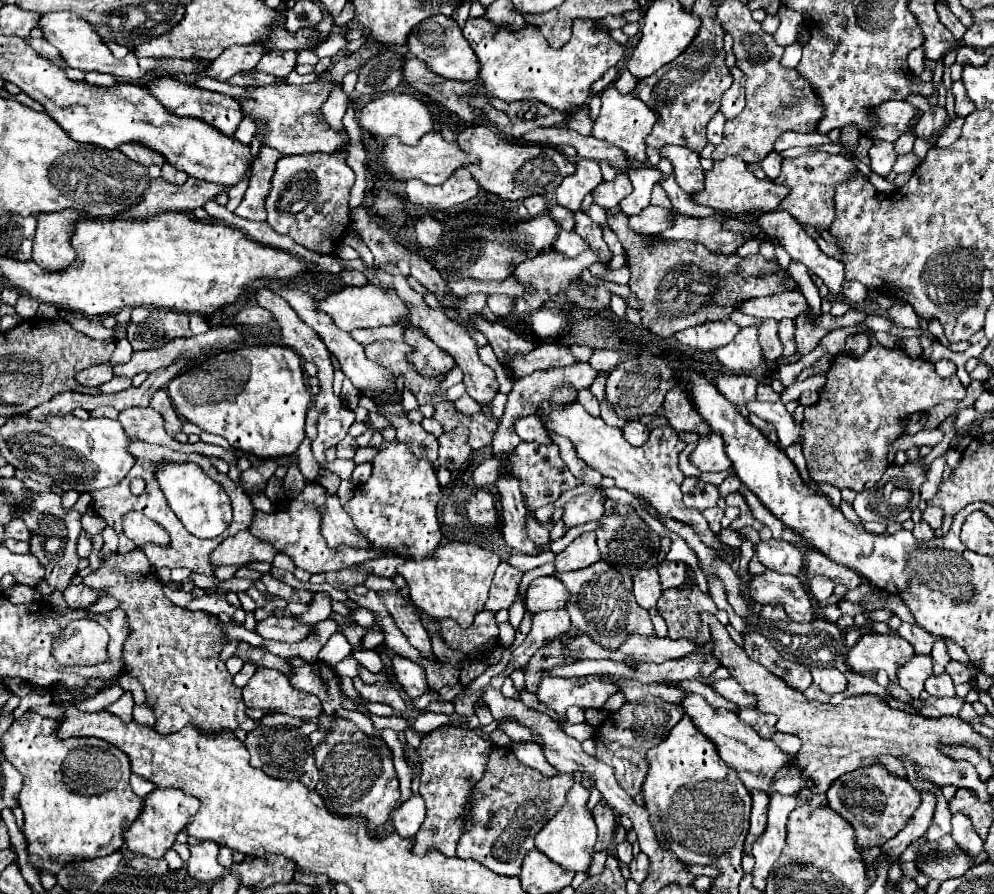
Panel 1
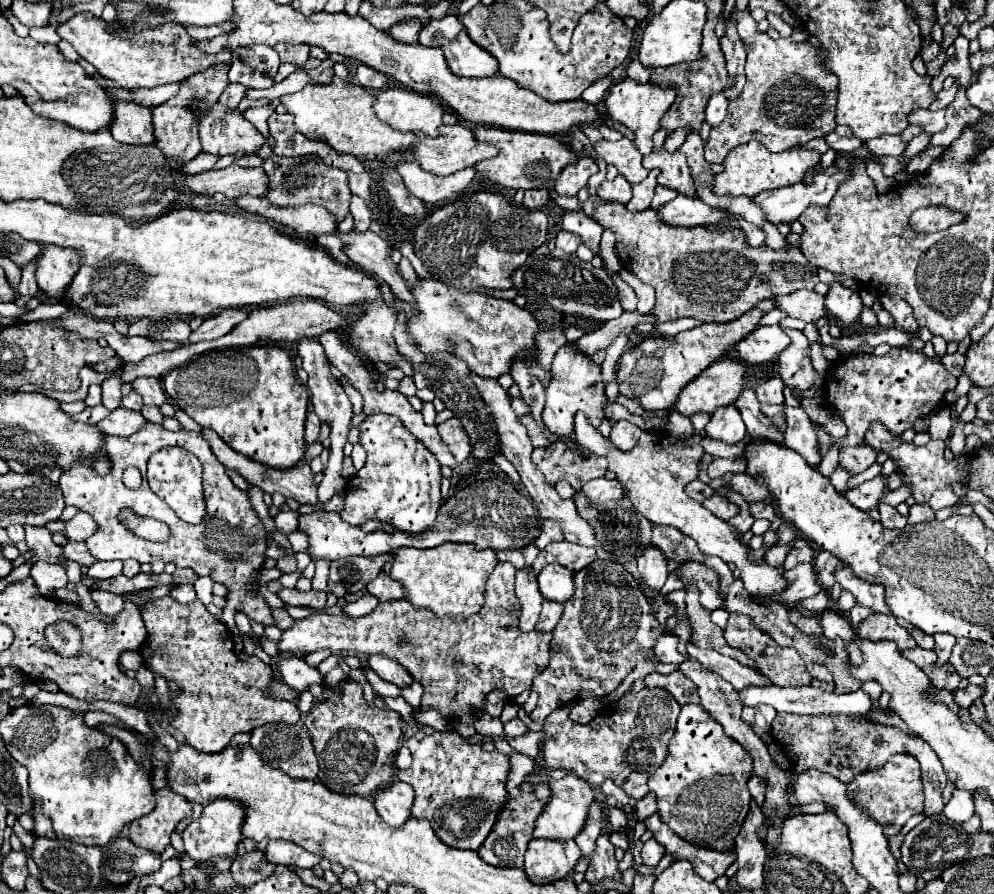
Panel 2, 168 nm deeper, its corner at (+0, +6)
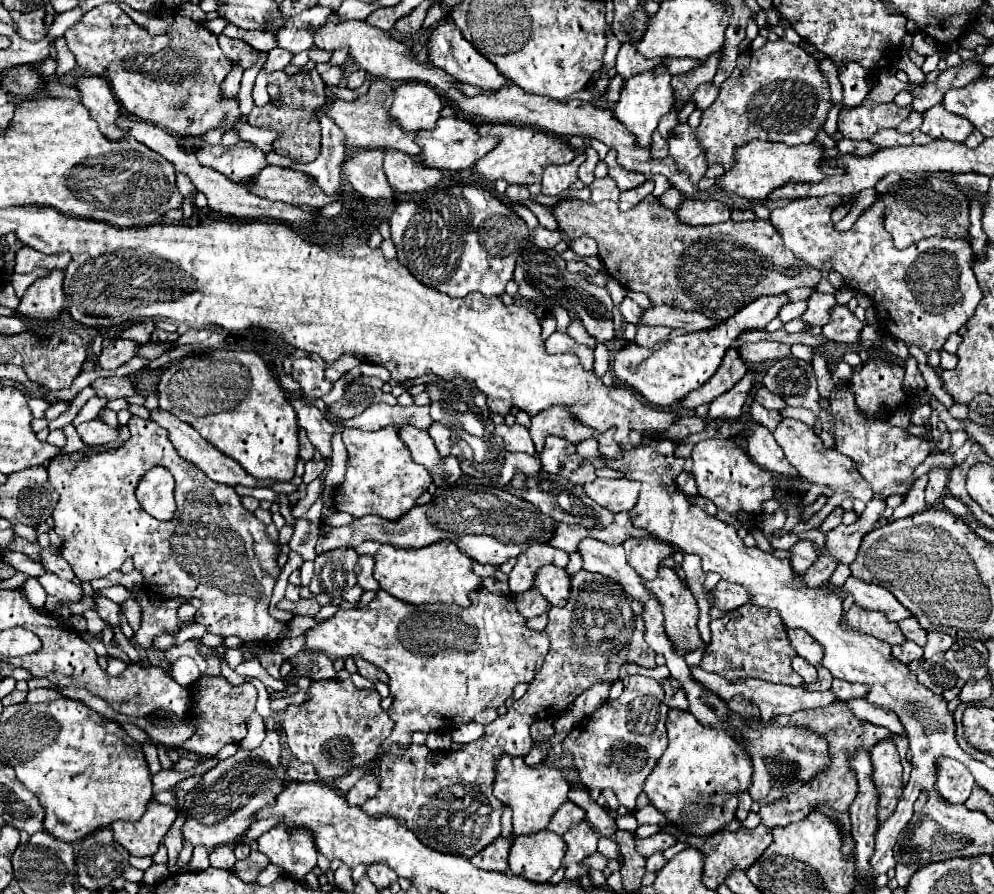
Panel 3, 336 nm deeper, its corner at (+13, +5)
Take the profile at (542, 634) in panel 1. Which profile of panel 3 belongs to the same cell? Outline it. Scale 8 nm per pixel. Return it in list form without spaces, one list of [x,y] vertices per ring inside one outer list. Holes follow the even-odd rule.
[[[526,590],[526,592],[520,592],[520,594],[512,594],[512,600],[518,608],[518,612],[524,616],[524,618],[536,618],[536,616],[542,616],[546,610],[548,610],[548,600],[536,590]]]

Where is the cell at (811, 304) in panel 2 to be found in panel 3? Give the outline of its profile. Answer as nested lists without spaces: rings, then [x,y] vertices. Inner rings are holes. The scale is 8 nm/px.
[[[812,292],[806,298],[806,310],[800,316],[802,322],[806,322],[808,326],[824,326],[828,322],[828,310],[836,304],[832,294],[822,294],[822,292]]]

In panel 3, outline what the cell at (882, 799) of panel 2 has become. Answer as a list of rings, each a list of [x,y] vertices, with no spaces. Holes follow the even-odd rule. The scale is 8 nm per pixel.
[[[892,740],[878,742],[872,752],[872,780],[878,790],[878,806],[876,806],[876,820],[878,828],[886,822],[888,816],[894,814],[896,804],[902,796],[902,762],[898,750]]]

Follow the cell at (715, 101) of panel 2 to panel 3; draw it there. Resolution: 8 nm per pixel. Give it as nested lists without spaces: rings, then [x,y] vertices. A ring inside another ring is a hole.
[[[704,84],[704,86],[698,86],[696,94],[694,94],[694,102],[696,102],[696,108],[698,110],[706,110],[718,96],[718,88],[714,88],[712,84]]]

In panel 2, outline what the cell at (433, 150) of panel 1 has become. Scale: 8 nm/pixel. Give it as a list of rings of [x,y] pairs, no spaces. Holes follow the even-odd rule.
[[[441,125],[439,127],[441,137],[429,137],[423,133],[417,133],[417,145],[411,149],[413,157],[419,161],[419,165],[435,175],[453,175],[465,167],[473,167],[477,161],[483,159],[491,159],[499,153],[499,149],[495,145],[489,143],[479,143],[473,135],[473,131],[469,131],[463,125]]]

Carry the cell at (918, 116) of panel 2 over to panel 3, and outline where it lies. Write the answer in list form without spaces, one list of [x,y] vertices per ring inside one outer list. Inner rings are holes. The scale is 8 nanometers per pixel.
[[[936,104],[922,114],[922,132],[930,138],[948,138],[948,140],[966,140],[966,136],[974,130],[974,126],[944,108],[944,104]]]

